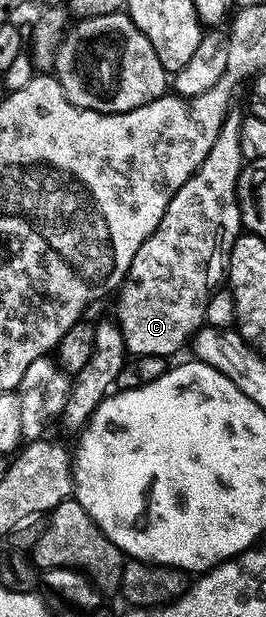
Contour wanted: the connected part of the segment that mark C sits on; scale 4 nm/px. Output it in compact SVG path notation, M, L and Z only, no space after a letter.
M227 118L222 123L220 134L216 138L216 142L212 142L212 150L208 150L208 158L204 158L204 162L192 174L192 178L188 178L188 182L184 182L184 186L180 186L180 190L172 198L172 202L168 202L168 210L164 210L164 218L160 218L160 226L155 230L148 239L140 246L140 250L136 250L136 258L132 258L132 266L128 270L126 279L122 282L122 287L117 289L118 305L112 313L113 319L118 325L120 334L124 338L124 346L127 353L131 357L140 356L164 356L173 357L173 352L178 352L182 347L191 343L192 337L199 328L206 324L206 307L210 301L210 293L212 285L210 285L210 272L214 276L225 277L230 267L230 251L232 246L238 240L240 233L243 231L242 215L240 214L240 206L238 205L238 179L242 173L242 165L244 161L240 154L240 130L238 129L238 120Z

